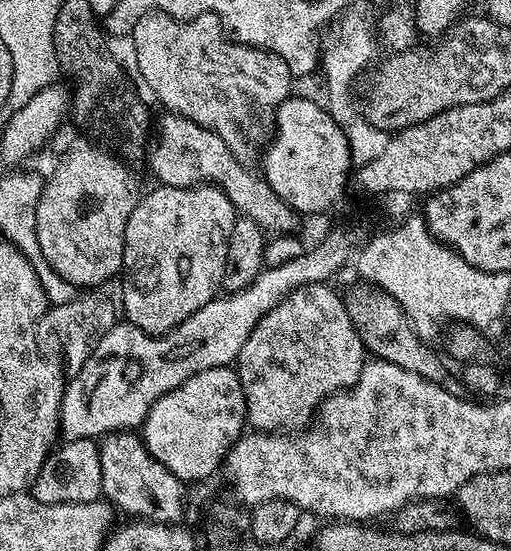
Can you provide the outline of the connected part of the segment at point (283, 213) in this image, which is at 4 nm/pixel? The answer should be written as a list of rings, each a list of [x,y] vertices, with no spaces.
[[[162,113],[162,116],[157,116],[156,119],[156,131],[158,127],[158,140],[153,143],[152,146],[149,148],[148,151],[148,159],[150,155],[150,171],[152,174],[158,178],[157,182],[161,184],[163,187],[197,187],[199,185],[213,185],[215,187],[220,188],[224,194],[228,197],[228,201],[232,201],[232,205],[234,206],[235,212],[238,215],[243,215],[244,217],[248,217],[252,221],[256,221],[256,225],[260,225],[263,231],[267,233],[294,233],[297,232],[299,229],[298,227],[298,219],[300,220],[299,212],[293,211],[289,207],[289,205],[284,202],[280,197],[276,197],[276,193],[272,189],[272,185],[268,185],[268,181],[261,175],[257,170],[249,171],[247,164],[243,162],[241,159],[237,159],[236,156],[232,153],[232,149],[228,149],[228,145],[223,141],[219,135],[216,133],[212,133],[208,129],[204,129],[199,123],[196,121],[188,121],[188,117],[180,117],[179,115],[171,115],[169,113]]]

